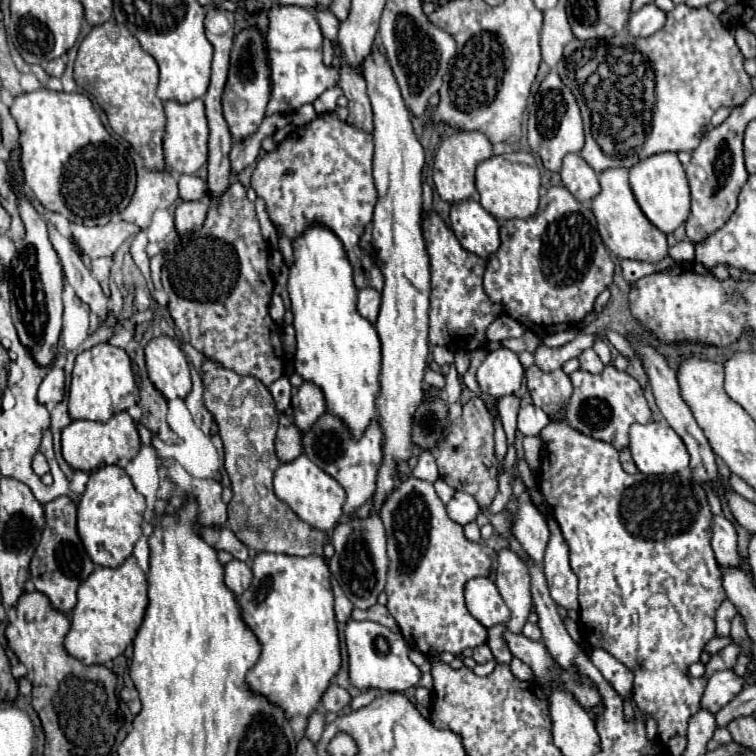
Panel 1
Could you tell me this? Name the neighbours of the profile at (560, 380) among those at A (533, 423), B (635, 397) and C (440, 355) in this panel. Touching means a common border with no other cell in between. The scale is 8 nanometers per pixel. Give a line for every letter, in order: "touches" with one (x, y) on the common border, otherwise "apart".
A: touches (543, 410)
B: touches (571, 394)
C: apart

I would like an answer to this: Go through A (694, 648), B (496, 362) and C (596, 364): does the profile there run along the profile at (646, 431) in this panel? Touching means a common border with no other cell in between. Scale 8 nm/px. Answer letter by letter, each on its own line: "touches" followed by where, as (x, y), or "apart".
A: touches (662, 473)
B: apart
C: apart

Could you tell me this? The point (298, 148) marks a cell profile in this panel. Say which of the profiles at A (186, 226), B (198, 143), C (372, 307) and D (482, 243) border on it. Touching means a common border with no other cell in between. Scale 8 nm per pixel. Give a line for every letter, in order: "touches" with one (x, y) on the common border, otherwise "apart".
A: apart
B: apart
C: touches (370, 288)
D: apart

